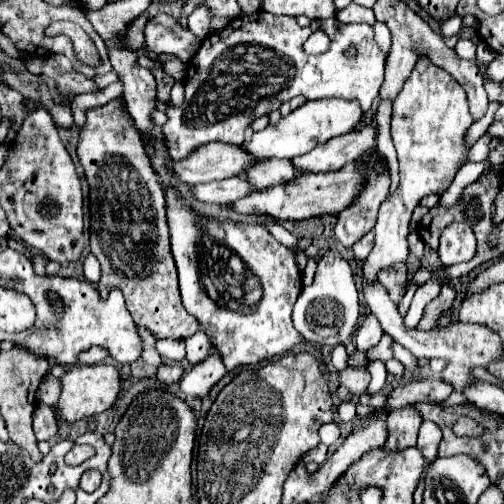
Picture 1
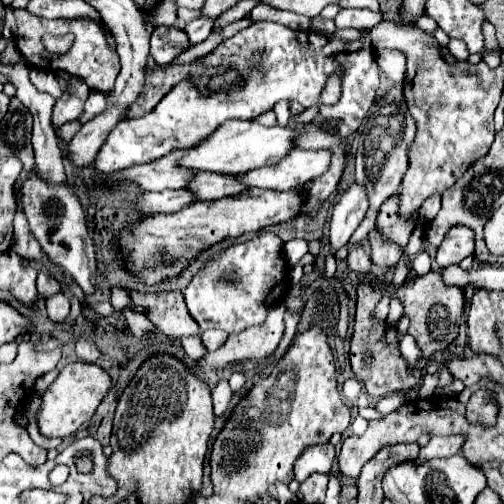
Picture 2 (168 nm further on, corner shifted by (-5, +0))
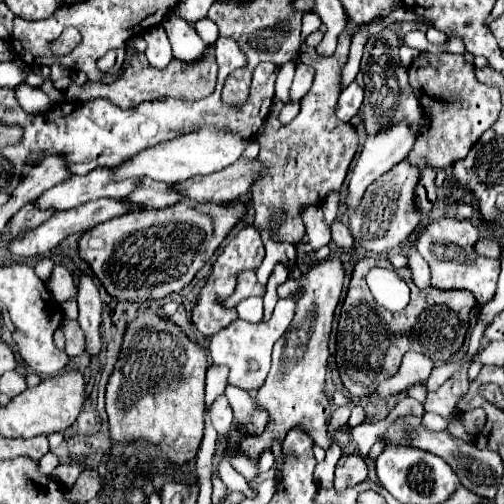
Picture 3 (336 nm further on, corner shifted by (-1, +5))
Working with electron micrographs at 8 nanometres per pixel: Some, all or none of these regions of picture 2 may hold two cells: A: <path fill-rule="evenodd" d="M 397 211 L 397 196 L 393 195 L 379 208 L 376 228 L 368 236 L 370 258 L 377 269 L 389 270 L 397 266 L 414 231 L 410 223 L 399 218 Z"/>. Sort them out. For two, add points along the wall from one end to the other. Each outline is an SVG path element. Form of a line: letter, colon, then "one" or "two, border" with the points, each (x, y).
A: two, border (375, 229), (376, 233), (384, 241), (394, 243), (403, 253)

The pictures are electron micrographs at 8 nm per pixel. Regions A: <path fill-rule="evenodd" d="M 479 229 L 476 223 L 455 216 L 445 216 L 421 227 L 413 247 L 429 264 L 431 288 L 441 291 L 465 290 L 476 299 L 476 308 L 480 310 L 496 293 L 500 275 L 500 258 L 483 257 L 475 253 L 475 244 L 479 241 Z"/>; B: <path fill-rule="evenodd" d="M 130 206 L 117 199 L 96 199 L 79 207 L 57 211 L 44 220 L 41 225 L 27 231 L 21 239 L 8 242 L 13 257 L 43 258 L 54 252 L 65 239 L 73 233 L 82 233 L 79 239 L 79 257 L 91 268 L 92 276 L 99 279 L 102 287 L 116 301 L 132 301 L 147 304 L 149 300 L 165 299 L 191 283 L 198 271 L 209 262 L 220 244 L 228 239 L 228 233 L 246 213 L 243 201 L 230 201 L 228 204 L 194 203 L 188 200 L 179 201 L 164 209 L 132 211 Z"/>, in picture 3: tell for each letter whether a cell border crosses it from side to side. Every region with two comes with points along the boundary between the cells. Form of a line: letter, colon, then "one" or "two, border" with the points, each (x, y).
A: one
B: two, border (129, 211), (100, 222), (82, 233)

